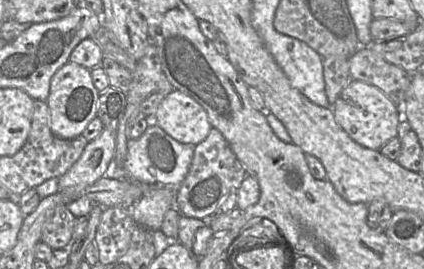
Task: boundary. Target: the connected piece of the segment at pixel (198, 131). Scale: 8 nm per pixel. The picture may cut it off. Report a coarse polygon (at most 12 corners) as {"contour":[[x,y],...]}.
{"contour":[[178,90],[153,120],[184,144],[212,129],[204,108]]}

